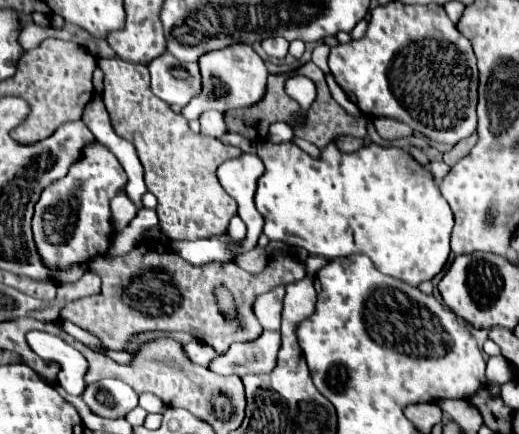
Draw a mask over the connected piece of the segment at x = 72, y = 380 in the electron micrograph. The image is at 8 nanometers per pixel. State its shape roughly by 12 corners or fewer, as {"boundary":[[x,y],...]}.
{"boundary":[[32,330],[30,348],[60,366],[58,384],[86,390],[86,358],[58,336]]}

